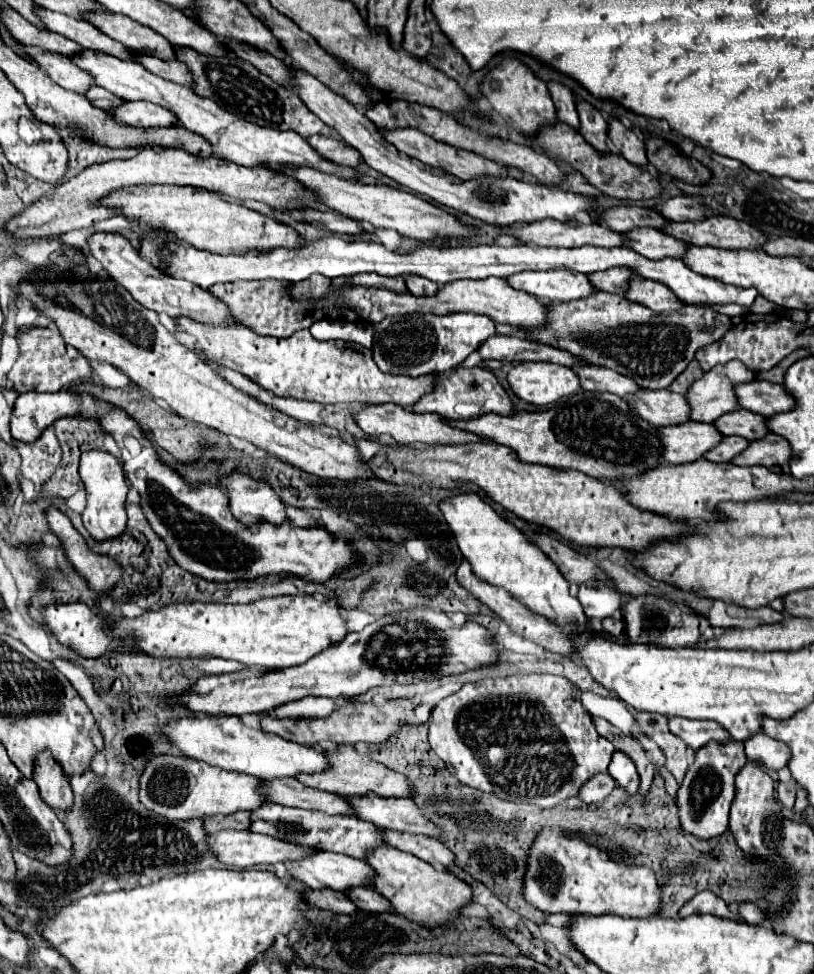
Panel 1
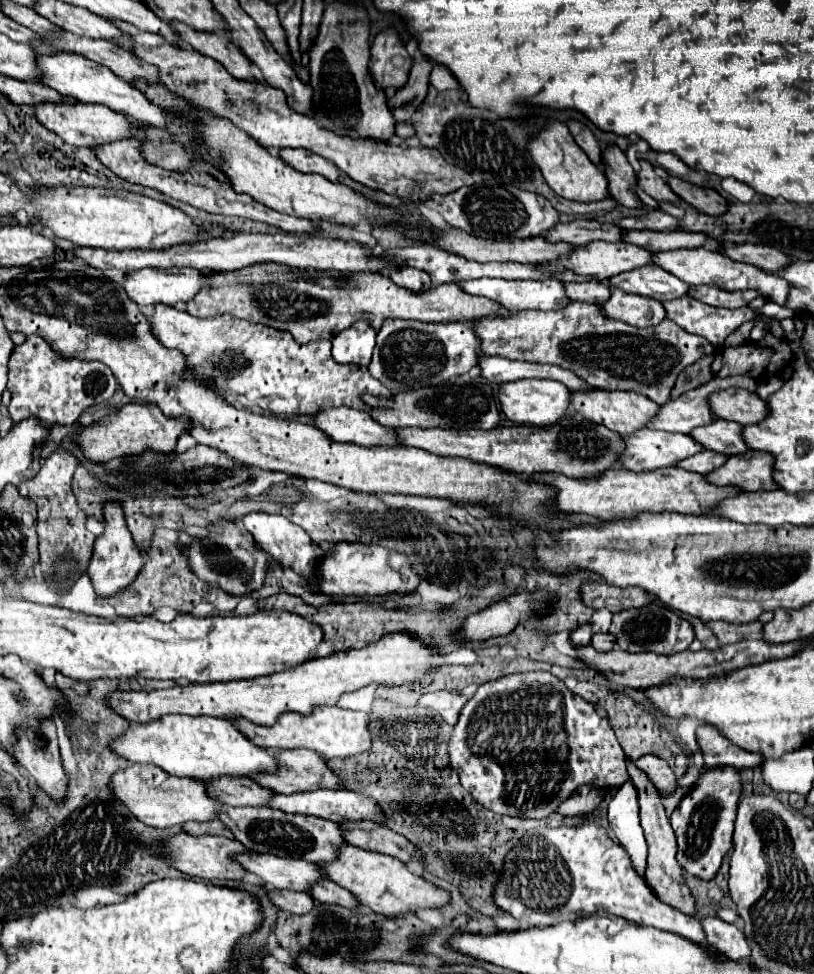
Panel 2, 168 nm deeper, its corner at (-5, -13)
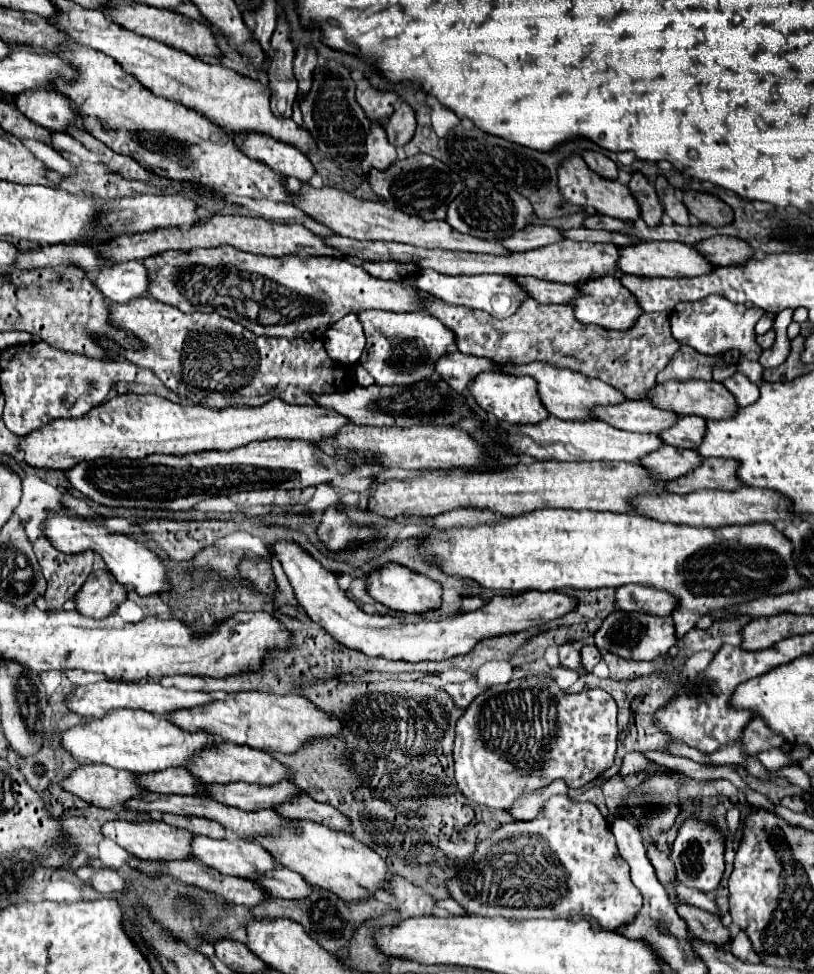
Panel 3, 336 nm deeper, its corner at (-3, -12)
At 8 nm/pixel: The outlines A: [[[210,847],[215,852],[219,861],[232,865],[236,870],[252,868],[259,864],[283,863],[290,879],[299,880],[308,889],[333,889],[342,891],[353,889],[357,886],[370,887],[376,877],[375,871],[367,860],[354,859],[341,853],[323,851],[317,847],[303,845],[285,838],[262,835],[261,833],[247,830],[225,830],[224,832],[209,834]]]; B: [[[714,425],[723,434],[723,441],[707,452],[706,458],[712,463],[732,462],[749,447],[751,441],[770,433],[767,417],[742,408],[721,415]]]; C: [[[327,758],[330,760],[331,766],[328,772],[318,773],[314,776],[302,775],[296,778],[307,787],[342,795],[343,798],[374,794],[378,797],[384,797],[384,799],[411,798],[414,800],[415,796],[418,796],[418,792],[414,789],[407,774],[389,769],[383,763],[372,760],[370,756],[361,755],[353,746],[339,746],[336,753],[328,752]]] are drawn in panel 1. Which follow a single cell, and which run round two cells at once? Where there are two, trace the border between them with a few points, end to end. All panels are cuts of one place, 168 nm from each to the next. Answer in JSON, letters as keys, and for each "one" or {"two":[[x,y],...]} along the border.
{"A":{"two":[[320,851],[310,856],[304,856],[301,859],[286,860],[283,863]]},"B":{"two":[[723,436],[737,434],[750,441]]},"C":"one"}

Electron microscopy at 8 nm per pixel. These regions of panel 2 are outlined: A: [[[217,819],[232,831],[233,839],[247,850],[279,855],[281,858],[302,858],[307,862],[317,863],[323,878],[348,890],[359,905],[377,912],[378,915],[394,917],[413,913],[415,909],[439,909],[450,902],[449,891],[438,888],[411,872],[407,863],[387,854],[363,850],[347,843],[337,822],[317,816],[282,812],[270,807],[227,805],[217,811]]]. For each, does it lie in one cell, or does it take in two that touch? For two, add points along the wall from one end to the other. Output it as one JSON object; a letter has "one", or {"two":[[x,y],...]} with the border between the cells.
{"A":{"two":[[345,841],[336,850],[336,855],[333,858],[329,861],[319,861],[317,863]]}}

